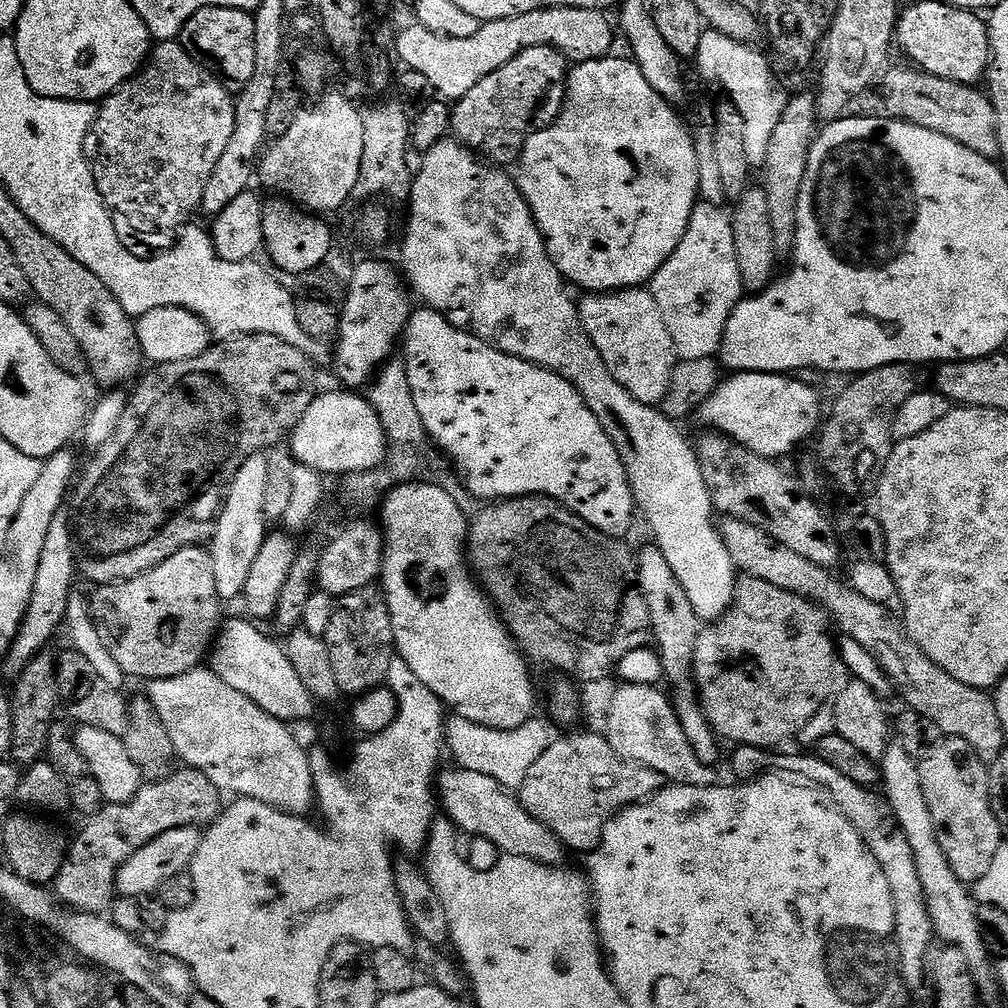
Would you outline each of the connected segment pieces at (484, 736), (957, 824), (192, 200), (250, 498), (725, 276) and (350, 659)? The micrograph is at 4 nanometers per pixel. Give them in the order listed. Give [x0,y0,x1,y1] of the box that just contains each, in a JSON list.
[[445,715,550,790],[919,736,1002,885],[94,40,236,258],[210,454,267,602],[650,203,745,360],[324,586,396,693]]

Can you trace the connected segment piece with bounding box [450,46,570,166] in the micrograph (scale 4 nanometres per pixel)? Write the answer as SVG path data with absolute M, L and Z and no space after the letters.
M550 46L523 48L518 55L510 58L510 62L506 62L506 66L486 74L486 78L482 78L482 82L478 82L478 86L474 86L470 94L455 101L451 135L465 148L483 154L493 165L515 165L533 127L532 115L535 114L536 107L555 84L565 83L569 68L569 60Z

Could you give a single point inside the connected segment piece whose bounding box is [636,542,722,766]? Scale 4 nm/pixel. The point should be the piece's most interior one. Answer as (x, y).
(675, 628)

